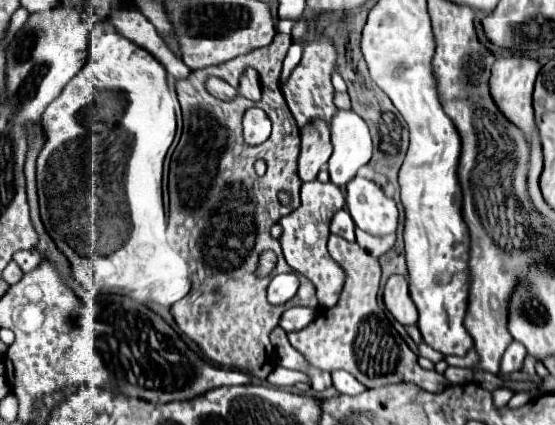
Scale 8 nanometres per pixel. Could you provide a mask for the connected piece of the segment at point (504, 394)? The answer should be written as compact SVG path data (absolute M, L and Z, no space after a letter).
M498 387L498 389L494 391L494 401L496 401L498 407L504 407L504 405L508 405L508 401L510 401L514 395L516 395L516 391L512 391L512 389L508 389L508 387Z

